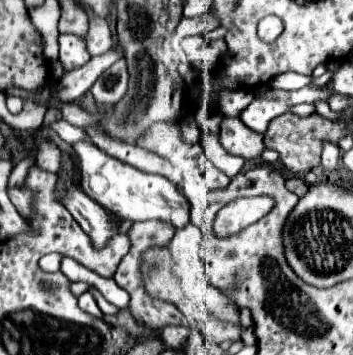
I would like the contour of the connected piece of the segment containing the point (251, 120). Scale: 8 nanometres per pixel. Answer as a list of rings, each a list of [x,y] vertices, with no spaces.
[[[304,87],[298,91],[262,91],[240,115],[240,119],[244,121],[246,127],[250,127],[256,133],[266,133],[270,121],[282,113],[288,111],[290,105],[296,103],[314,103],[318,99],[328,99],[328,91],[322,89],[312,89],[312,87]]]

